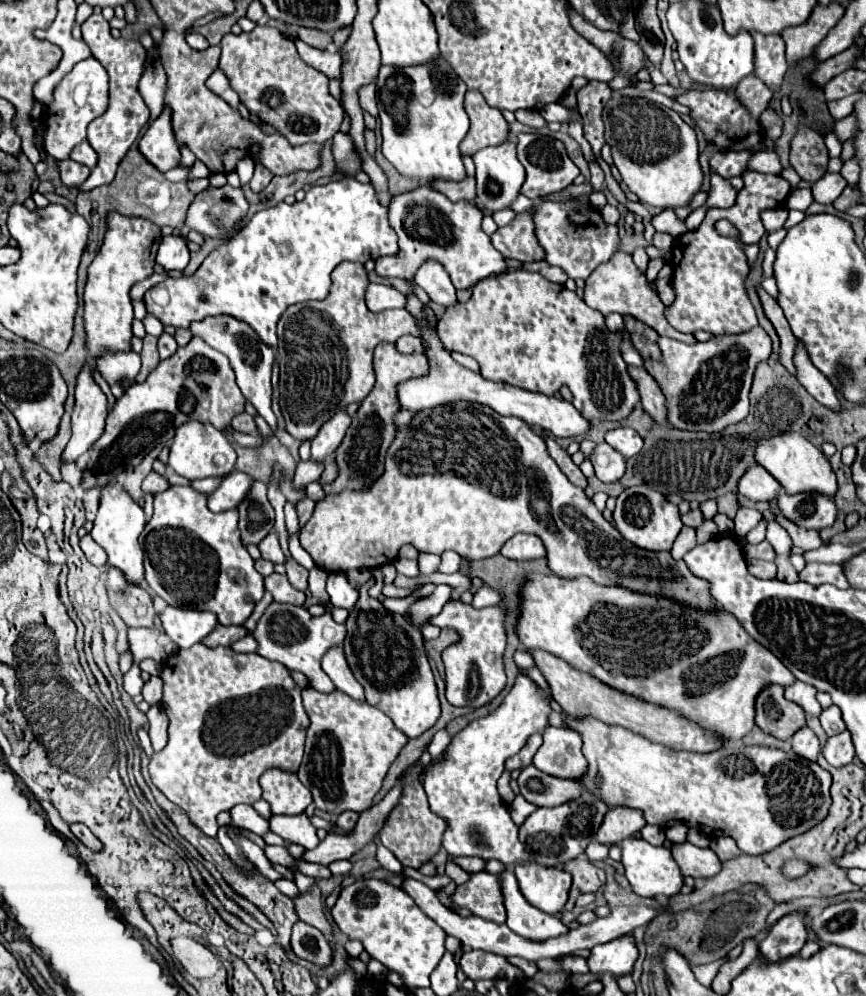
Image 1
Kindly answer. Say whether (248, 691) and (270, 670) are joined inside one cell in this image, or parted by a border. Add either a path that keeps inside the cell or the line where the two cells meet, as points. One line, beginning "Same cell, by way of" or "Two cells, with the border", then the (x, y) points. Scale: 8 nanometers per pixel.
Same cell, by way of (258, 677)

